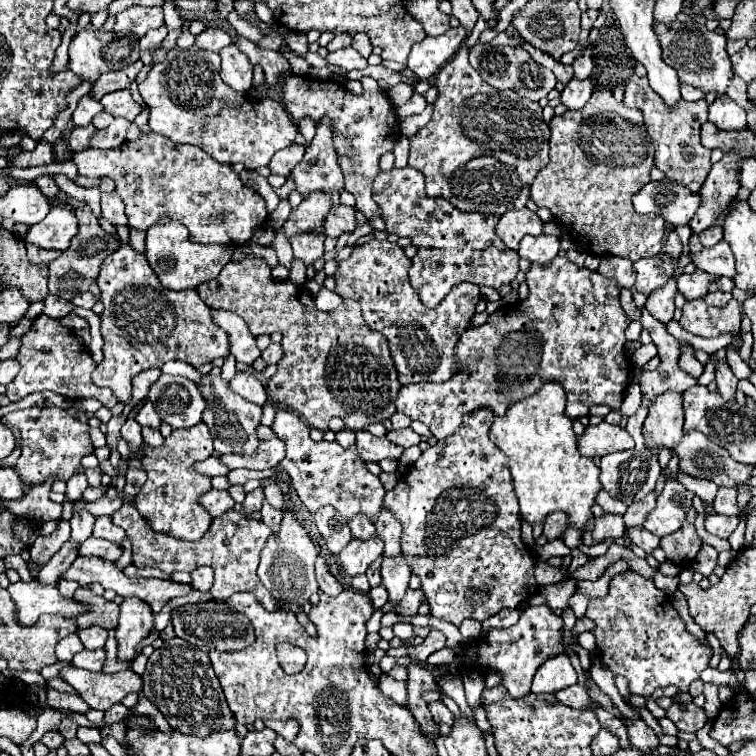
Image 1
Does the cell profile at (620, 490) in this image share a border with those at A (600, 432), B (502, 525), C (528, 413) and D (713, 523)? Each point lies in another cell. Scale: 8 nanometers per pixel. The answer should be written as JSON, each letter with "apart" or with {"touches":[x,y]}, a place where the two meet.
{"A":{"touches":[623,450]},"B":"apart","C":{"touches":[599,478]},"D":"apart"}

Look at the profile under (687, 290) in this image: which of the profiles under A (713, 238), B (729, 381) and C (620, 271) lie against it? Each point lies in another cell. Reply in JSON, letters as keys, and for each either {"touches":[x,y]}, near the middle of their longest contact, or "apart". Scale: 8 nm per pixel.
{"A":"apart","B":"apart","C":"apart"}

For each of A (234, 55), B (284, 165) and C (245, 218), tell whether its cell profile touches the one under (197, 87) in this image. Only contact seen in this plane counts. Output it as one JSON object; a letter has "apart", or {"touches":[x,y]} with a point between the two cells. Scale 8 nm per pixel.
{"A":{"touches":[224,81]},"B":{"touches":[278,151]},"C":{"touches":[194,146]}}

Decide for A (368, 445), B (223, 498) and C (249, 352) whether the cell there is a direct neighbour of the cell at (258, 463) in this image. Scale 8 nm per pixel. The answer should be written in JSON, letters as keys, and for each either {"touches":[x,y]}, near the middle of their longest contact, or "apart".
{"A":"apart","B":"apart","C":"apart"}

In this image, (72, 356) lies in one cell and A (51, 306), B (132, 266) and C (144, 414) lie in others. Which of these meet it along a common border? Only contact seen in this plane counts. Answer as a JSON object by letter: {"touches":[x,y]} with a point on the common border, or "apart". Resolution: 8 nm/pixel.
{"A":{"touches":[49,316]},"B":{"touches":[102,386]},"C":"apart"}

